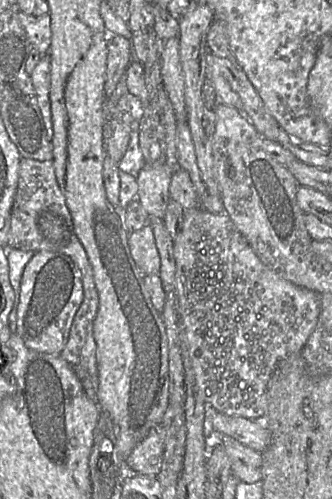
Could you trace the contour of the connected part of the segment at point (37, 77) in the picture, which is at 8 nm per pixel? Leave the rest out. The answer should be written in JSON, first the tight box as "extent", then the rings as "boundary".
{"extent":[30,53,53,138],"boundary":[[[48,53],[42,54],[41,59],[30,73],[30,78],[36,93],[37,103],[43,118],[47,135],[49,138],[53,136],[53,121],[51,113],[51,102],[50,102],[50,57]]]}

